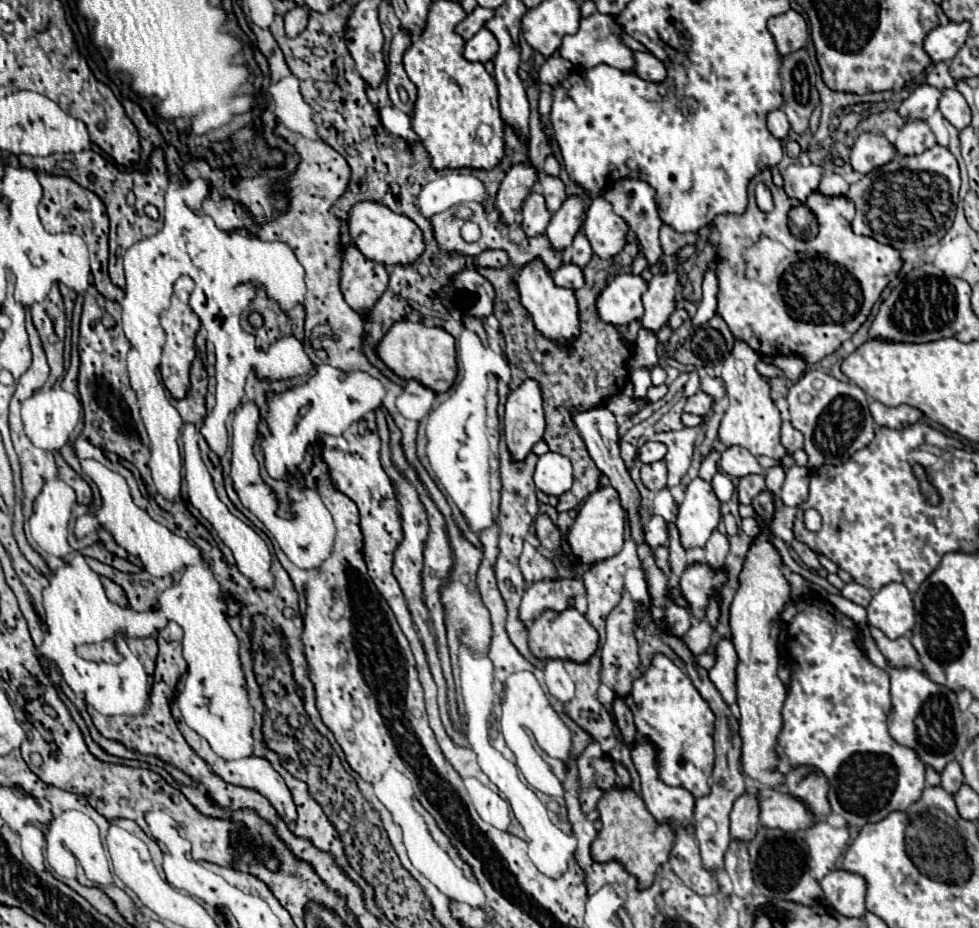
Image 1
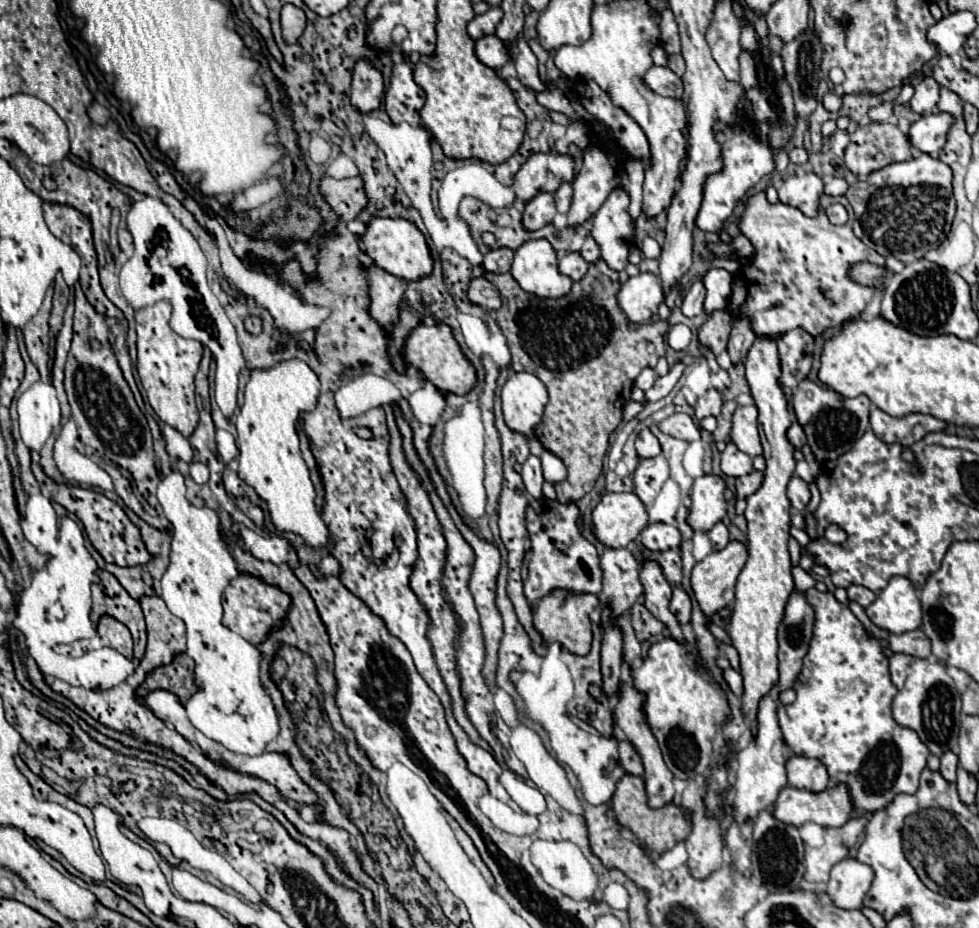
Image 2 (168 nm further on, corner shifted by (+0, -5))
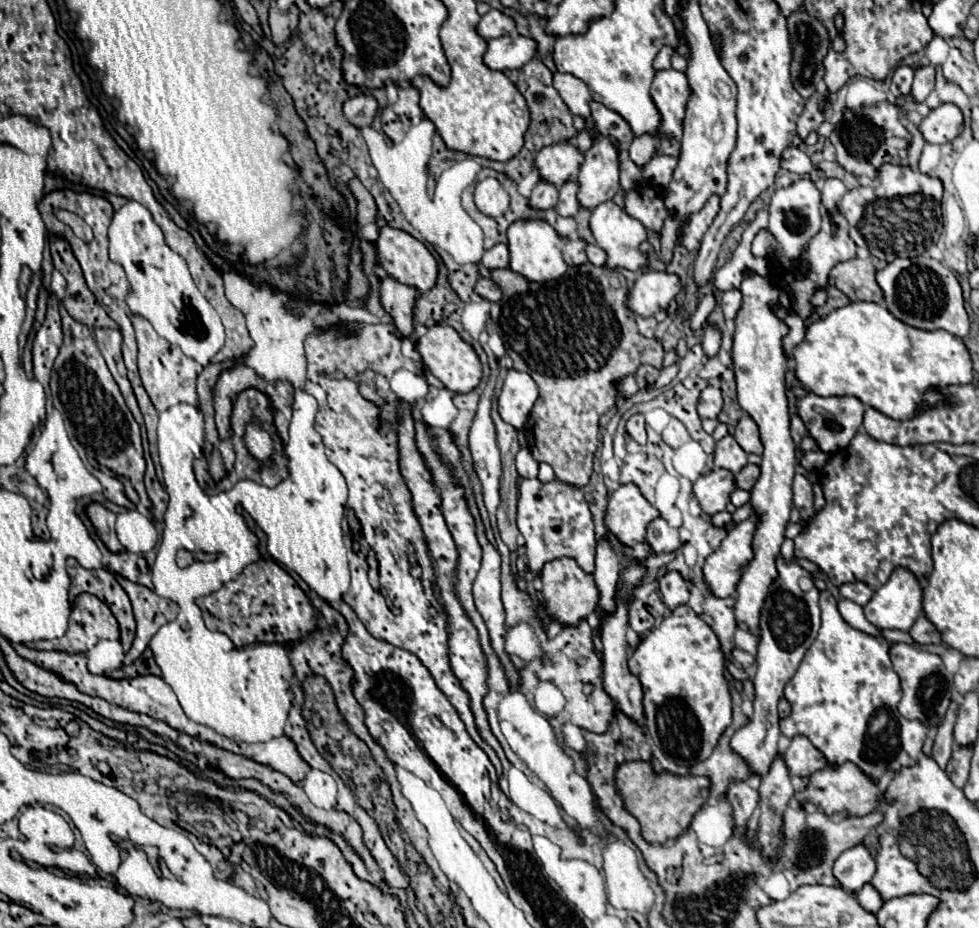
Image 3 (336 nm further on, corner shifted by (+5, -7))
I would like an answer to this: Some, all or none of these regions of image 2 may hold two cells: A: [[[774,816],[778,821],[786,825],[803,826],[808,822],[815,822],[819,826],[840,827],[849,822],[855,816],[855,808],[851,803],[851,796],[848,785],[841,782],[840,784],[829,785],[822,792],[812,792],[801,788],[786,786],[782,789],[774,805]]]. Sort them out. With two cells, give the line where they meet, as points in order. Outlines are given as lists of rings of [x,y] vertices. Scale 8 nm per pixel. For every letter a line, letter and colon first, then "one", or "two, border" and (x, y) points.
A: one

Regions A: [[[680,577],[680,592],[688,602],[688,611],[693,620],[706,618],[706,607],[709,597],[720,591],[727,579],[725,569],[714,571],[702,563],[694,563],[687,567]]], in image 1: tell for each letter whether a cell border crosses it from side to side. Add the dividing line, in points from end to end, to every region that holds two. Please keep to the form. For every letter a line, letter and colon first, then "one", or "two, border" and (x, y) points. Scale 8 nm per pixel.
A: one

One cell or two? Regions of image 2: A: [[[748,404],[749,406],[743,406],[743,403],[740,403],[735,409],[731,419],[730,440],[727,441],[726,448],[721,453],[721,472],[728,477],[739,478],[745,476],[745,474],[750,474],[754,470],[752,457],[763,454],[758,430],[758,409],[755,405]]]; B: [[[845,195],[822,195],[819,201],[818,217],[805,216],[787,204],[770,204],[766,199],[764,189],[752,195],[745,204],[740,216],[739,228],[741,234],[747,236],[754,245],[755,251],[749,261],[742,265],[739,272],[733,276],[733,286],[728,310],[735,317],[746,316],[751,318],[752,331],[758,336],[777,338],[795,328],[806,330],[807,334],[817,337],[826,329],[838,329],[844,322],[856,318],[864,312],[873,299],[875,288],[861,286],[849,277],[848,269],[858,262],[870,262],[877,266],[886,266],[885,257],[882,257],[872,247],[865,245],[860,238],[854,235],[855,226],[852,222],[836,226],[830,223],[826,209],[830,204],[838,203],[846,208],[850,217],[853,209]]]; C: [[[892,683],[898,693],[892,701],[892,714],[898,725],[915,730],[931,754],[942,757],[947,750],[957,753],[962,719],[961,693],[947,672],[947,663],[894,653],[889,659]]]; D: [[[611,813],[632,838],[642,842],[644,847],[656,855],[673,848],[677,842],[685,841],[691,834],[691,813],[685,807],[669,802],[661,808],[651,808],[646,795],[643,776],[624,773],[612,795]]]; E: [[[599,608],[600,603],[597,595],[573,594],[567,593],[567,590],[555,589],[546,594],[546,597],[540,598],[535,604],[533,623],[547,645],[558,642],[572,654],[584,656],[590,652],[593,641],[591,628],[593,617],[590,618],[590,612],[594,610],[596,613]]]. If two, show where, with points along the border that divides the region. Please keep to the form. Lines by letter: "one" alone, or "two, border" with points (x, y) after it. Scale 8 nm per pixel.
A: two, border (729, 440), (740, 449), (751, 457)
B: one
C: one
D: one
E: one

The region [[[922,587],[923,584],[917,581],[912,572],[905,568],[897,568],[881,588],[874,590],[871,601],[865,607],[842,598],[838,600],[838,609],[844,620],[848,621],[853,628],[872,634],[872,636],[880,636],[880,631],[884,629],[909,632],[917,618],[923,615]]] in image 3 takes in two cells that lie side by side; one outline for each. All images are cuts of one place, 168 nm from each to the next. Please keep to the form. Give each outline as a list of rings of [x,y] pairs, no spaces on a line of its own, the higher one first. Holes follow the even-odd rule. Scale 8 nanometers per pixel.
[[[897,568],[889,577],[889,580],[874,590],[871,601],[864,607],[865,619],[877,627],[879,631],[884,629],[902,630],[909,632],[913,624],[922,612],[922,587],[916,576],[905,568]]]
[[[842,598],[838,600],[838,609],[845,621],[861,632],[880,636],[880,631],[865,619],[864,607],[855,604],[852,600]]]

